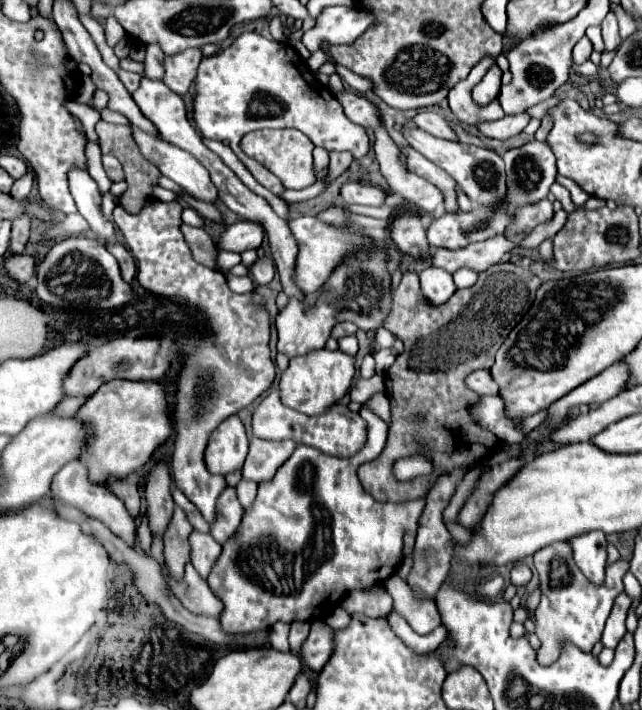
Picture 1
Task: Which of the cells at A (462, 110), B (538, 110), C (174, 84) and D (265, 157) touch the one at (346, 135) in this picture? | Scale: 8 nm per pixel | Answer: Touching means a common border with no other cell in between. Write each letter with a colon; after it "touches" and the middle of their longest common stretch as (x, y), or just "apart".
A: apart
B: apart
C: touches (196, 71)
D: touches (261, 162)

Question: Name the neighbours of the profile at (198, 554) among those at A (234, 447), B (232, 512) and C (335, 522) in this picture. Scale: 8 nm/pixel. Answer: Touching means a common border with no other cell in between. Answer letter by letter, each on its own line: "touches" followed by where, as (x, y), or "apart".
A: apart
B: touches (214, 538)
C: touches (213, 561)

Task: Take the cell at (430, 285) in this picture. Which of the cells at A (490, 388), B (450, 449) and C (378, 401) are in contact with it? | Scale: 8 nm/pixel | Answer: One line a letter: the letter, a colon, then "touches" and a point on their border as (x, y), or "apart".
A: apart
B: touches (427, 298)
C: apart

